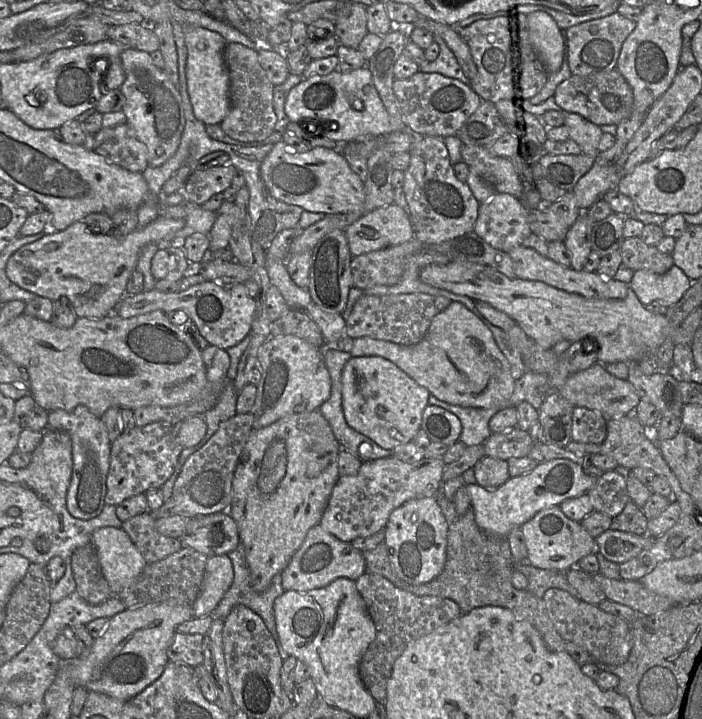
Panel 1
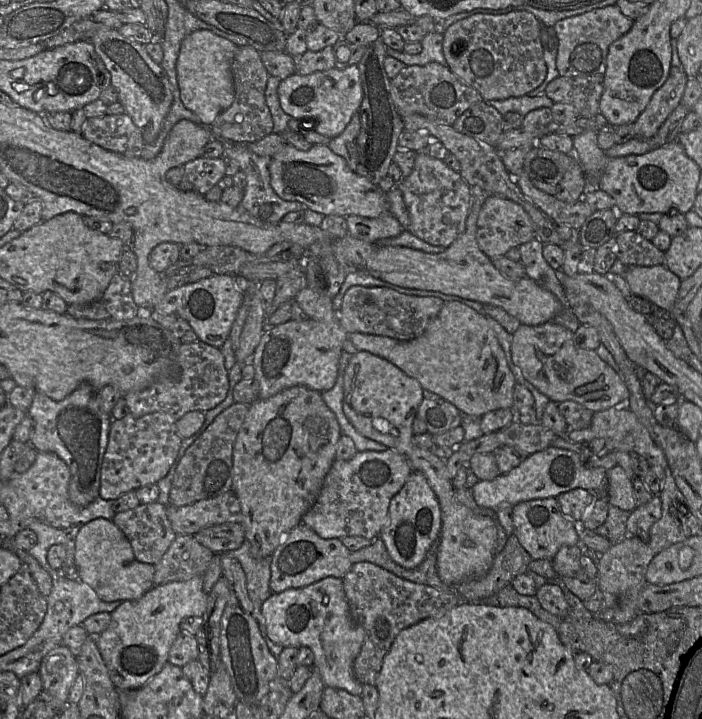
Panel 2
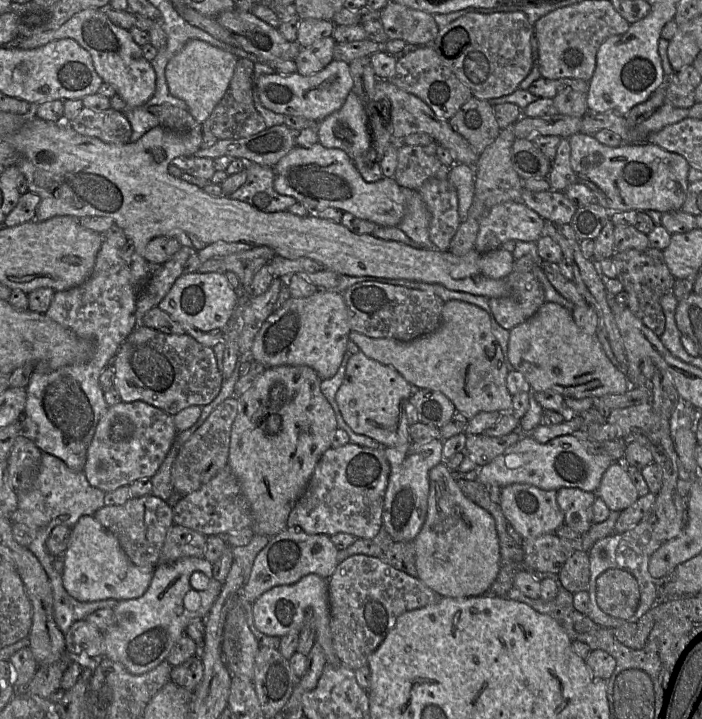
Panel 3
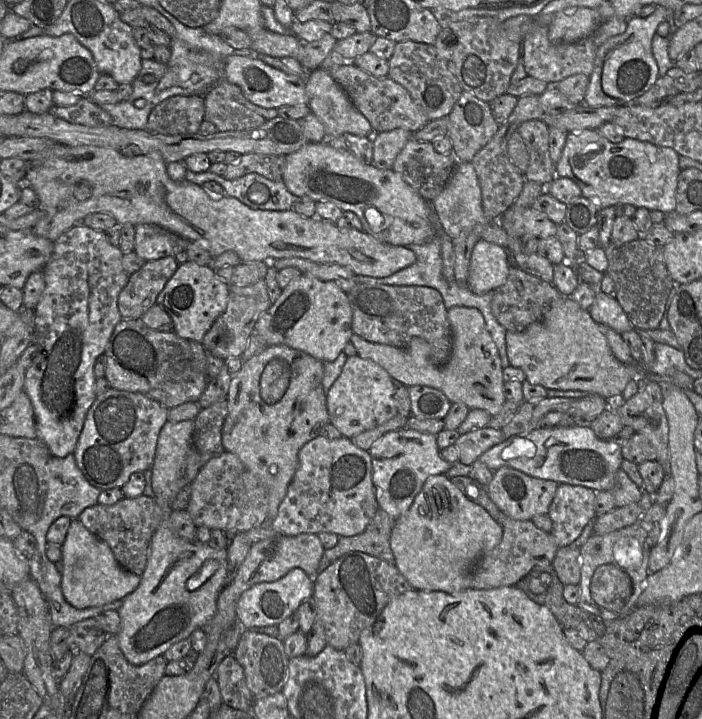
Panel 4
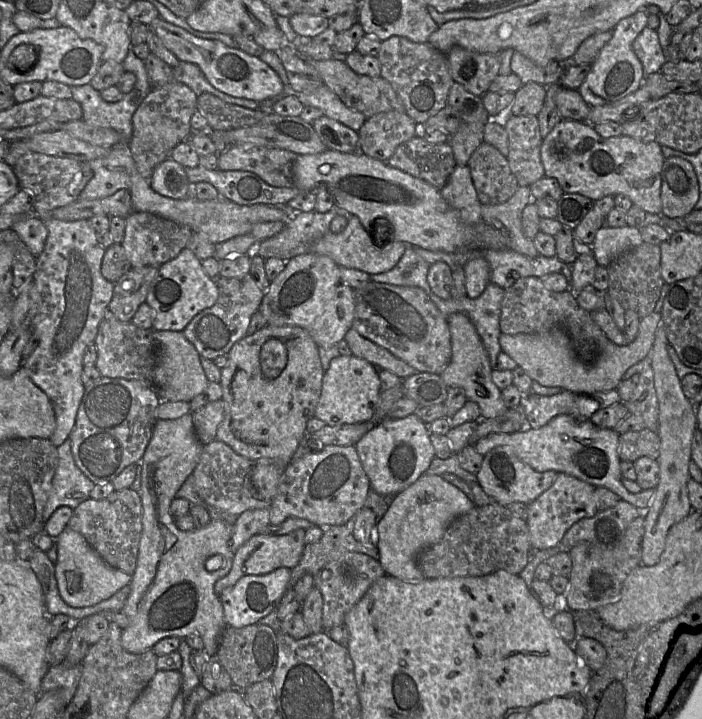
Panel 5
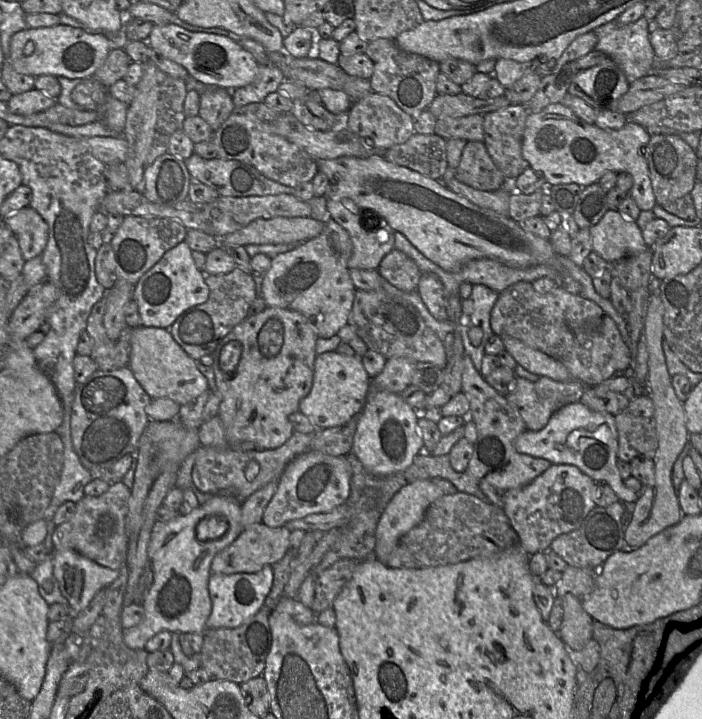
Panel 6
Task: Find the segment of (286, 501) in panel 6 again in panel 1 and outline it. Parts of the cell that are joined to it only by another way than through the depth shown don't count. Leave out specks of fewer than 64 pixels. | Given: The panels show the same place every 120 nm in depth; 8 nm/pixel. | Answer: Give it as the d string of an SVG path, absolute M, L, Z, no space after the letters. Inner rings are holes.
M393 455L362 462L354 476L340 476L319 525L343 542L369 537L385 530L391 513L407 501L435 497L440 491L446 464L442 457L423 458L415 463L403 462Z

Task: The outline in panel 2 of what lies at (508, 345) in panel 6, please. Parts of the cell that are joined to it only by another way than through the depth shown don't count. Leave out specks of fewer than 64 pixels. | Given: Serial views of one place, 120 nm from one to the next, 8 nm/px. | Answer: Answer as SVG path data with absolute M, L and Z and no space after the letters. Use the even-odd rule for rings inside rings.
M553 320L546 323L529 326L521 324L512 334L511 356L512 361L520 368L522 376L550 401L560 403L573 401L581 404L593 413L612 407L626 406L629 400L629 391L618 373L598 356L595 350L578 348L573 342L574 333Z

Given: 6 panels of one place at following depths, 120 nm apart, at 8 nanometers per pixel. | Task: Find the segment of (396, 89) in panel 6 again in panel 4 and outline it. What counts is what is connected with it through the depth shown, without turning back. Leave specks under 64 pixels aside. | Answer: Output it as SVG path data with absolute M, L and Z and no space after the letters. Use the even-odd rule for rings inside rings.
M414 41L399 42L388 63L388 77L401 84L409 92L429 121L448 116L463 92L458 79L432 44Z

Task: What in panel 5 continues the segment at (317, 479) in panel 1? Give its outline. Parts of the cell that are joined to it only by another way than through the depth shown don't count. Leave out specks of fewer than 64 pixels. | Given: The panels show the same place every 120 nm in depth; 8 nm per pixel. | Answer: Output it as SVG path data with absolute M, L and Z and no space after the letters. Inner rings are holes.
M267 324L237 341L226 356L227 365L221 369L220 379L224 418L217 429L216 439L248 459L273 458L290 464L306 433L307 422L315 417L321 394L324 369L316 342L299 326Z

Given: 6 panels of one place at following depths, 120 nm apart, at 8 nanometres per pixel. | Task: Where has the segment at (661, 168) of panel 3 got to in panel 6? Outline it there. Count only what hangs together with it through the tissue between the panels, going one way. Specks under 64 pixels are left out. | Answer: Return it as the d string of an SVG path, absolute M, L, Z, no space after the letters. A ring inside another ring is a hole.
M562 103L551 104L526 119L522 138L522 156L531 169L541 174L548 186L598 183L608 171L626 172L632 176L629 196L641 211L653 210L657 204L644 149L649 133L640 125L627 122L619 130L601 129L578 118Z

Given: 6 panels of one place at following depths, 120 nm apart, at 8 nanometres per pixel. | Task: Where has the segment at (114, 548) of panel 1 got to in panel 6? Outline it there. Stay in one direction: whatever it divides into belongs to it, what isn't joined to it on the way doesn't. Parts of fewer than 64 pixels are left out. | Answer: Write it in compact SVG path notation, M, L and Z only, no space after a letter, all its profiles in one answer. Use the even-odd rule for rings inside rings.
M69 549L53 551L52 561L53 574L68 601L71 617L76 617L98 591L106 589L119 576L118 570L101 566Z

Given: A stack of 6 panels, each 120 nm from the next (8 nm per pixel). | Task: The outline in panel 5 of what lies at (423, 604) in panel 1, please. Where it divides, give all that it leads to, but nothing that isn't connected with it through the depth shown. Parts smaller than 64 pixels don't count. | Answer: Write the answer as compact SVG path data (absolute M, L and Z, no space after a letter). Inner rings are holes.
M358 552L346 553L339 559L328 563L314 576L314 586L323 598L323 631L343 625L346 614L364 596L369 587L380 577L386 575L381 564L374 558Z

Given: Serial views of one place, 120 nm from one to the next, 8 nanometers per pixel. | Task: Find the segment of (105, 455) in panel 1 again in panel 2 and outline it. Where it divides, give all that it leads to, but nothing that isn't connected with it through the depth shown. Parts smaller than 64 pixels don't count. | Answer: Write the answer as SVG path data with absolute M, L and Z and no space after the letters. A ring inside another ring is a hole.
M83 383L61 401L36 392L27 411L34 423L30 445L38 452L58 455L71 472L69 499L85 507L100 496L101 466L109 440L111 415L103 412L98 404L98 391Z

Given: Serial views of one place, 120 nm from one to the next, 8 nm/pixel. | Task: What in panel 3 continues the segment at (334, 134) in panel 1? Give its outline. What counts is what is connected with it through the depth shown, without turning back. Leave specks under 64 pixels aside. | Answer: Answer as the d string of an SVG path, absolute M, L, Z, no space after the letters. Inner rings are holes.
M332 60L323 70L309 76L296 72L291 75L258 74L254 77L256 94L265 108L275 113L302 116L316 122L322 121L343 106L353 90L353 84L349 65L337 60Z

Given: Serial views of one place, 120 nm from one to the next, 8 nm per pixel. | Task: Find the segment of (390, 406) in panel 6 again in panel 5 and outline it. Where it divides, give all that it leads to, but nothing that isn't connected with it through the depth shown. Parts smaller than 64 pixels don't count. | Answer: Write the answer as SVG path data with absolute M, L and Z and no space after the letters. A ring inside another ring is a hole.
M414 413L400 419L385 418L354 445L371 488L394 497L425 474L435 455L428 424Z

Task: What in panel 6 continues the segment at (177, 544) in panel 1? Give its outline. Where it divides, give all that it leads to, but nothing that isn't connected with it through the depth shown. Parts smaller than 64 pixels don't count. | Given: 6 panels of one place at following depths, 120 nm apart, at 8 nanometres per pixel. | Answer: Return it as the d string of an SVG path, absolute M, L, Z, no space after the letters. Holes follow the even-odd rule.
M122 482L110 484L109 489L100 496L84 496L76 504L73 516L55 527L52 535L54 550L72 550L97 564L119 570L127 564L130 537L125 531L128 500L131 490Z

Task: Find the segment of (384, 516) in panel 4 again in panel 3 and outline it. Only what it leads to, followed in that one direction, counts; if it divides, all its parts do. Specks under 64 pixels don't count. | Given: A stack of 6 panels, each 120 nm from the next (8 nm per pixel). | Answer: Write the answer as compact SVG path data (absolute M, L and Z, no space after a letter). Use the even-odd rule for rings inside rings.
M381 527L378 534L373 538L358 538L349 547L339 550L337 559L341 562L355 554L377 557L394 568L417 578L413 541L396 541L384 527Z

